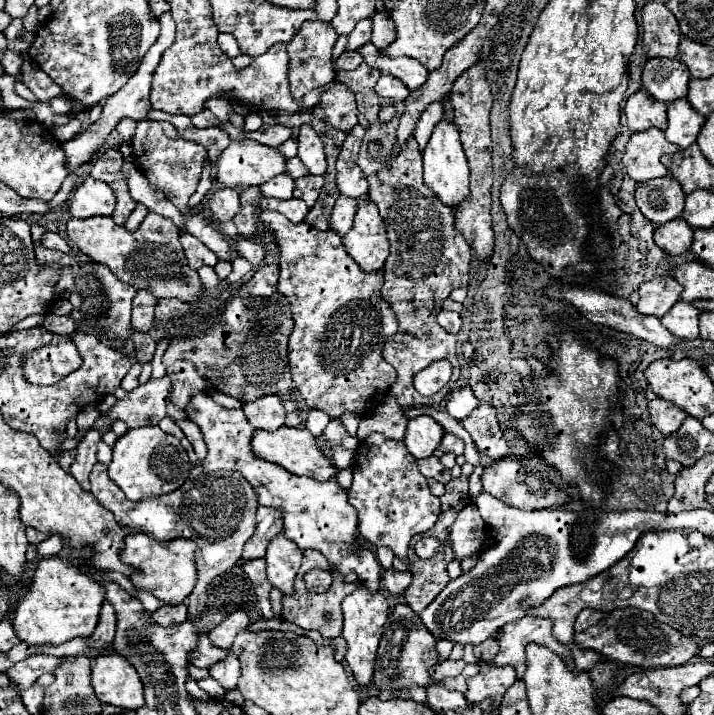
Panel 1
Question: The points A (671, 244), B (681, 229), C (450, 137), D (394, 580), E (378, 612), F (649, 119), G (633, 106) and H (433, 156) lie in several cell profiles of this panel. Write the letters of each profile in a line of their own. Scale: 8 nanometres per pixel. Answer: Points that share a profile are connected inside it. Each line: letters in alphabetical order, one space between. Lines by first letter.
A B
C H
D
E
F G

